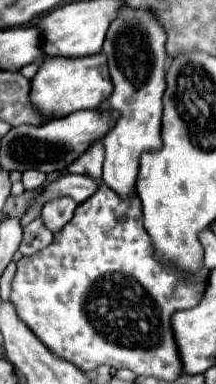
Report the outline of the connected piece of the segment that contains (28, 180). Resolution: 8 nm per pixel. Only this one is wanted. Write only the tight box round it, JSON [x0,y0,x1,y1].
[22,170,46,190]

